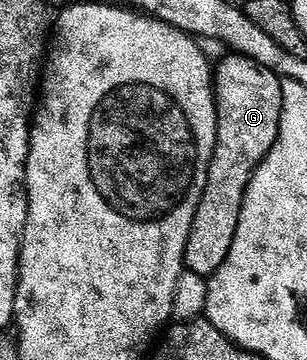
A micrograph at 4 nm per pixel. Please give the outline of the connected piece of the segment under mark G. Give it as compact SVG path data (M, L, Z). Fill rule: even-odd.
M228 55L213 69L214 94L218 101L218 145L186 247L186 268L207 278L220 270L232 246L250 179L276 142L282 113L280 77L248 56Z

